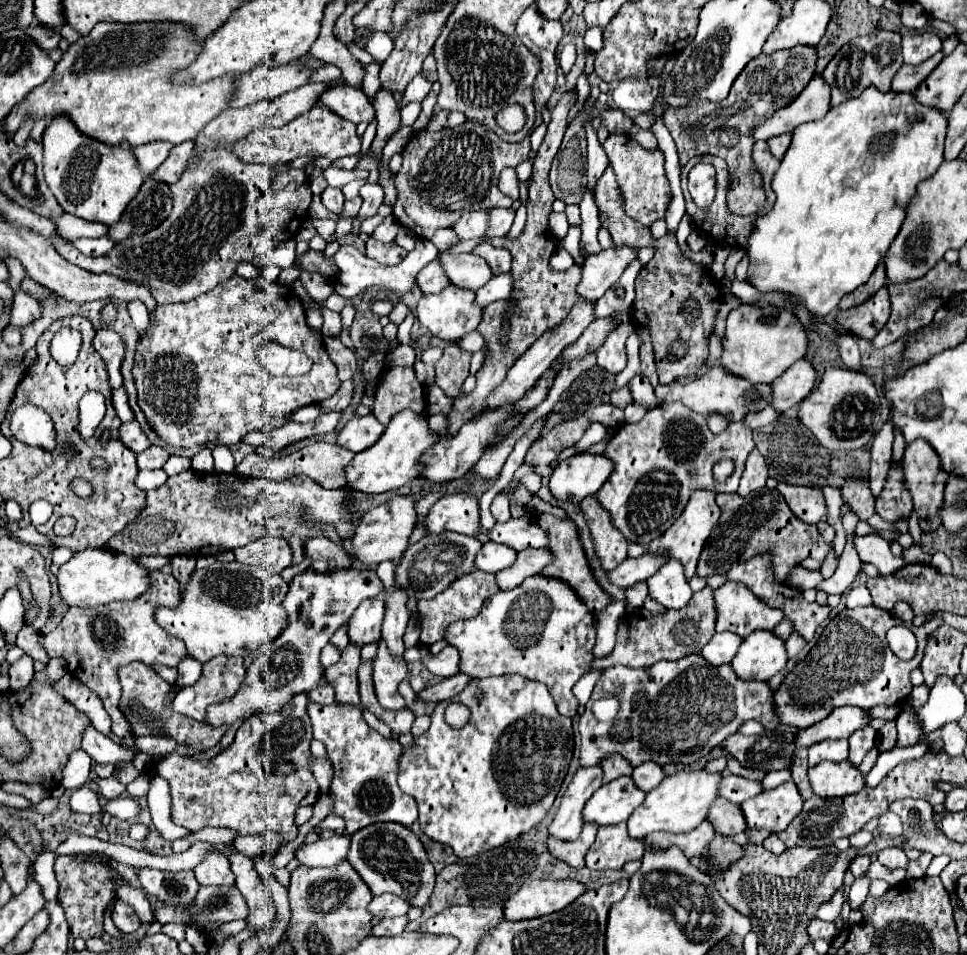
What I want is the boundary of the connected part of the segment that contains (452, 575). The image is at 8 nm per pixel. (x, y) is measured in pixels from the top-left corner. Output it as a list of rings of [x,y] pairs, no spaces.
[[[445,531],[445,533],[431,533],[425,539],[411,545],[403,557],[395,563],[395,583],[397,589],[405,591],[411,599],[431,599],[437,593],[445,591],[455,579],[473,573],[475,557],[481,551],[483,543],[473,537],[465,537],[461,533]]]

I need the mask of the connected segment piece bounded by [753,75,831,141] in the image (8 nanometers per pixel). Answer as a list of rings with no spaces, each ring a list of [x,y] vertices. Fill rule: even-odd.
[[[815,75],[813,81],[801,91],[801,97],[797,97],[791,105],[785,109],[775,111],[763,125],[759,125],[755,133],[755,139],[771,139],[781,133],[791,133],[797,125],[815,121],[827,115],[827,109],[831,107],[831,85],[821,75]]]

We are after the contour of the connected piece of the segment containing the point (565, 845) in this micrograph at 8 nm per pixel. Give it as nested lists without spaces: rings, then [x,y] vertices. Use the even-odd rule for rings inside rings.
[[[587,823],[583,827],[583,833],[579,839],[561,841],[557,837],[549,837],[547,847],[557,859],[569,863],[571,867],[585,867],[585,855],[589,851],[589,847],[595,843],[595,835],[597,835],[597,825]]]

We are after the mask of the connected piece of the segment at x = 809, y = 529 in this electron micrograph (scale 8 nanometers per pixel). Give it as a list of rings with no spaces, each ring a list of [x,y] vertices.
[[[765,487],[749,493],[747,497],[741,497],[739,493],[719,493],[717,503],[721,505],[723,515],[717,529],[713,529],[713,537],[709,537],[705,551],[699,557],[699,577],[711,577],[717,571],[727,571],[729,565],[733,565],[733,561],[745,561],[745,557],[751,557],[755,553],[771,551],[777,581],[785,581],[791,569],[799,565],[801,559],[813,557],[817,561],[823,561],[831,549],[821,539],[815,525],[803,523],[795,517],[795,513],[789,509],[789,505],[777,489]]]

